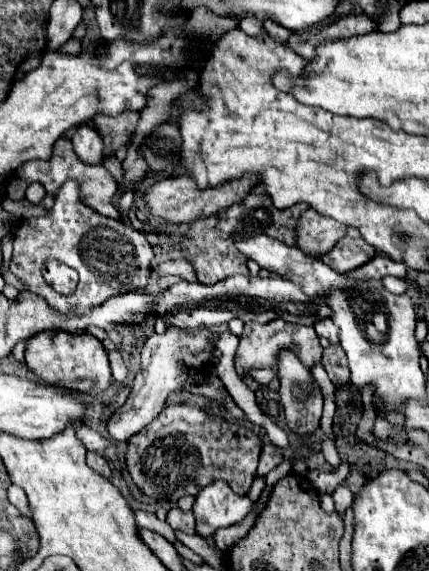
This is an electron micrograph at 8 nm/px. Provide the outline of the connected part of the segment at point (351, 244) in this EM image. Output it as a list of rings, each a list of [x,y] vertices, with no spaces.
[[[344,237],[340,239],[332,251],[318,255],[318,259],[322,263],[326,263],[328,267],[332,267],[338,273],[346,273],[352,271],[354,267],[360,267],[362,263],[370,261],[370,257],[376,255],[376,249],[372,245],[368,245],[362,237],[352,239],[352,237]]]

